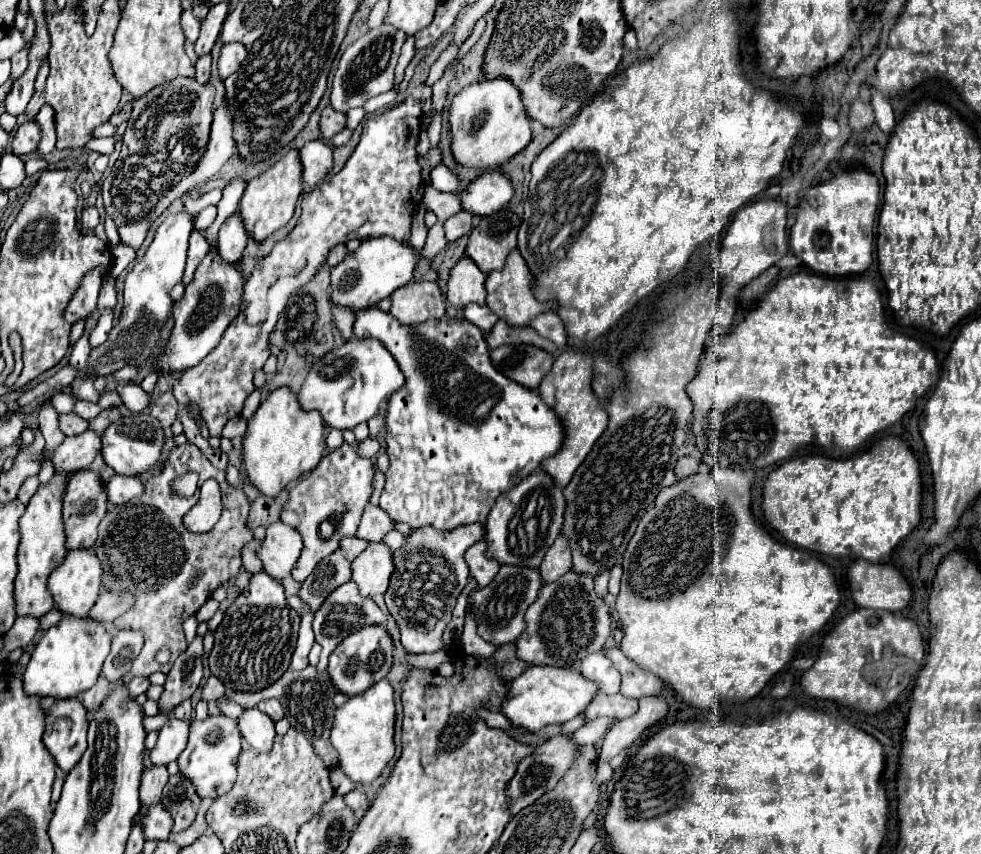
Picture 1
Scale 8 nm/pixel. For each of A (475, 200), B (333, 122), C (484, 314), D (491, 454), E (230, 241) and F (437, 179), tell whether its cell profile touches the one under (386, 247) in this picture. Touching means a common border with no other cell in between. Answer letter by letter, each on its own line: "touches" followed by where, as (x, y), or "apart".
A: apart
B: apart
C: apart
D: touches (365, 310)
E: apart
F: apart

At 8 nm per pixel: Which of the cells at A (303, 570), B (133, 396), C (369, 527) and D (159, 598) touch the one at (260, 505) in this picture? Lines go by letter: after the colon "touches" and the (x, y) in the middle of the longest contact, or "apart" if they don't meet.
A: touches (284, 505)
B: apart
C: apart
D: touches (246, 519)

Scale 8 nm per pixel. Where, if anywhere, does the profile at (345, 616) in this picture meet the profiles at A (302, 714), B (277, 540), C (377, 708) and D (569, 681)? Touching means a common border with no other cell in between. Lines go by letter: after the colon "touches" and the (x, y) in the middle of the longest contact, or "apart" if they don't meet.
A: touches (317, 670)
B: apart
C: apart
D: apart

